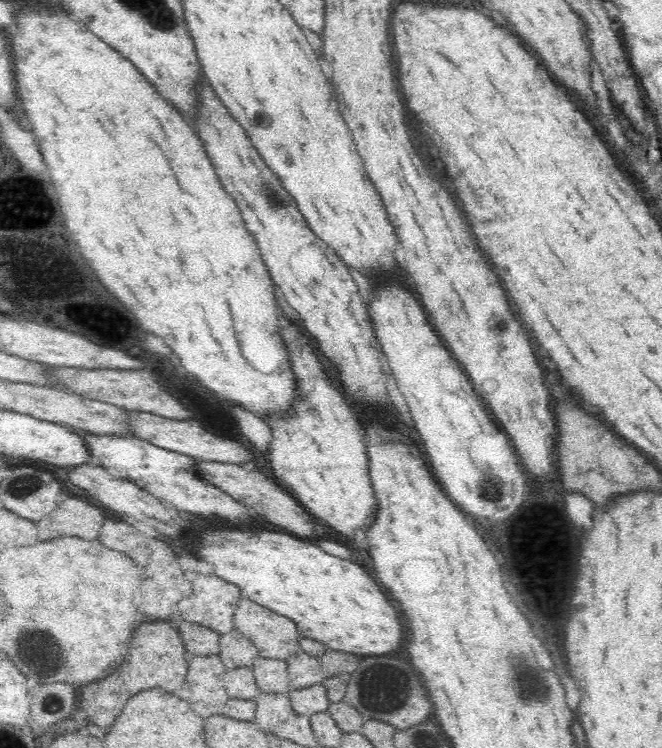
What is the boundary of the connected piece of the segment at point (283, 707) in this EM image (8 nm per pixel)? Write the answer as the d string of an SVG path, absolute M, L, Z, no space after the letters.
M266 693L254 698L256 703L256 722L260 730L268 732L282 721L288 720L296 713L292 708L288 694Z

